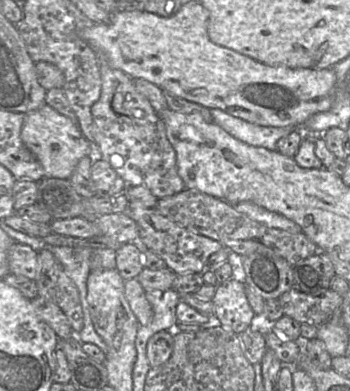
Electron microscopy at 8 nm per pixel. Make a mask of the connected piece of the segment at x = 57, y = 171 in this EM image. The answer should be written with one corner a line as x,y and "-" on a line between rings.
46,103
24,115
21,140
43,167
45,177
49,178
69,179
78,162
94,154
92,142
83,136
78,126

